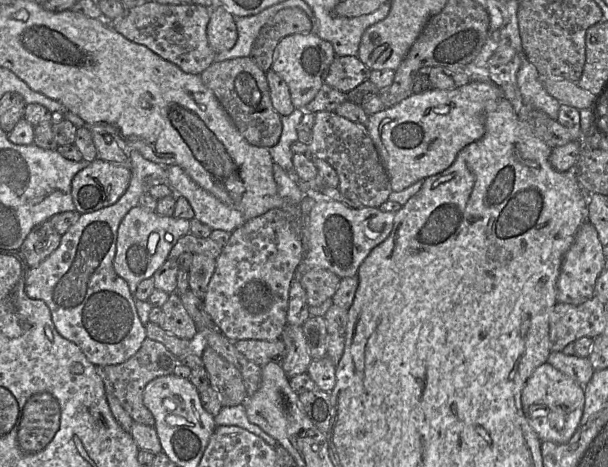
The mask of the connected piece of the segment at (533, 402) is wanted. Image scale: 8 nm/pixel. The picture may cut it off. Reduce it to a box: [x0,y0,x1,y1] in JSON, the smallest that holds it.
[521,362,585,444]

